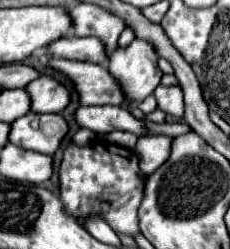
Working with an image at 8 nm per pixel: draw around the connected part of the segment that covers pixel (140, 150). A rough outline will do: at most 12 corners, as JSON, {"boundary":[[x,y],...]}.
{"boundary":[[140,137],[140,171],[152,175],[170,157],[170,137]]}

